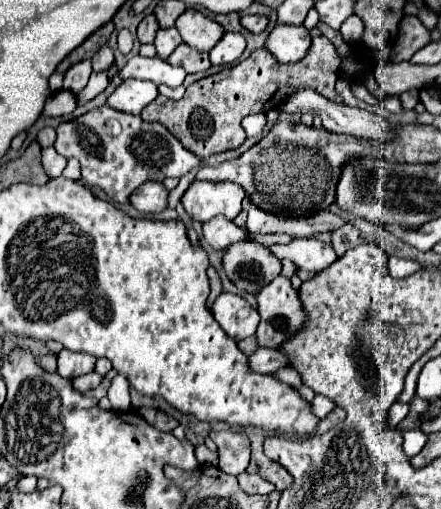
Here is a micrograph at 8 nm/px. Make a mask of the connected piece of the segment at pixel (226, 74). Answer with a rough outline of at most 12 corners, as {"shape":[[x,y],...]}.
{"shape":[[325,35],[289,65],[267,49],[159,95],[141,111],[205,159],[245,141],[241,119],[283,91],[333,101],[339,63]]}

